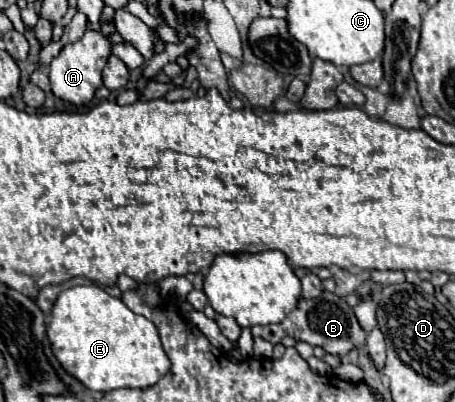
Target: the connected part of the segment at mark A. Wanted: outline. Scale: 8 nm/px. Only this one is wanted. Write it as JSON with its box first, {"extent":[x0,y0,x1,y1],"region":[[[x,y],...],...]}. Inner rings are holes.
{"extent":[50,21,114,105],"region":[[[100,21],[100,29],[92,31],[86,29],[86,33],[74,41],[62,47],[60,55],[52,59],[50,63],[50,83],[52,83],[52,93],[64,101],[70,101],[74,105],[88,103],[94,97],[94,91],[102,85],[102,69],[112,55],[112,43],[110,35],[114,33],[114,21],[104,23]]]}

